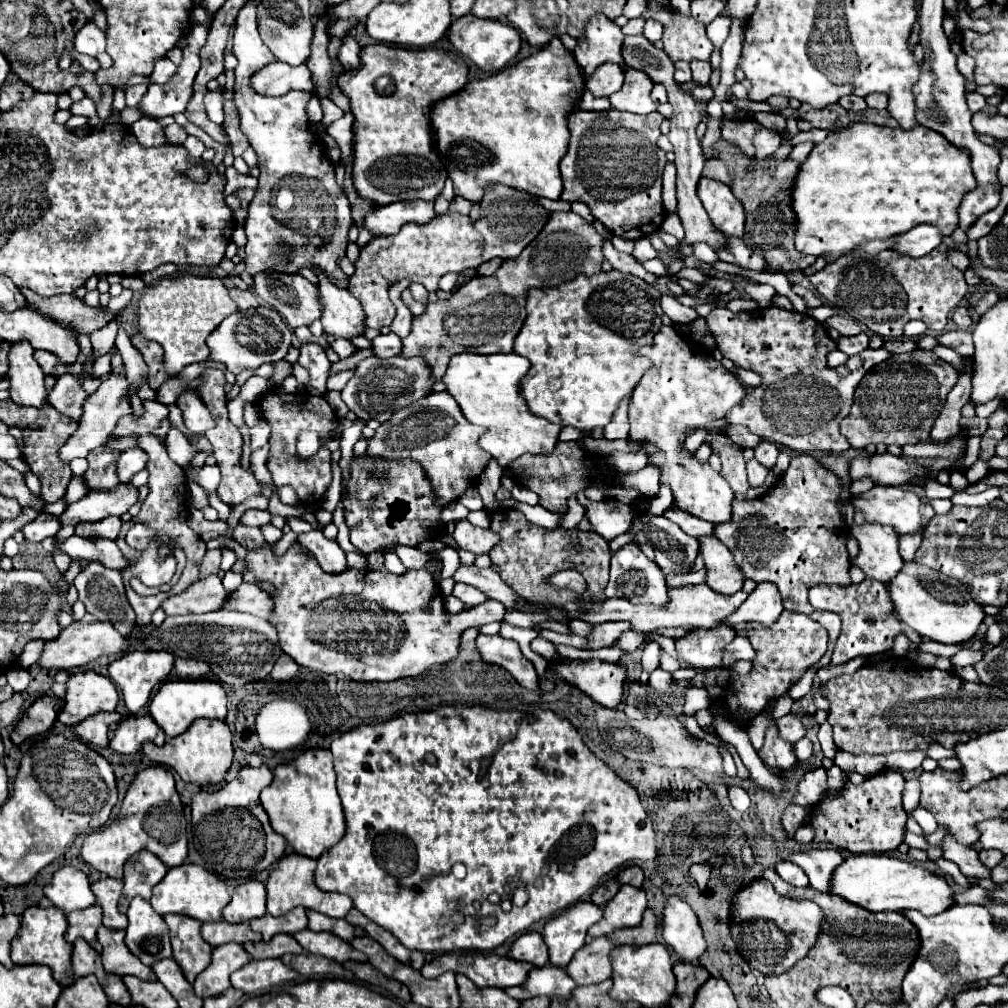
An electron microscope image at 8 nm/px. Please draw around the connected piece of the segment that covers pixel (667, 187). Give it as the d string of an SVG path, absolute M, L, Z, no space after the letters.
M668 163L664 169L662 197L664 197L664 209L668 213L676 213L676 165L674 163Z

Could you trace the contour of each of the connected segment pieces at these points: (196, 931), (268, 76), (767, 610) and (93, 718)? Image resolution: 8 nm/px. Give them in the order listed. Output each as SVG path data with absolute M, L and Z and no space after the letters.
M166 915L164 921L170 929L174 961L180 965L186 981L192 983L208 967L212 955L212 947L200 935L202 923L186 915Z
M274 61L252 77L252 87L260 95L286 95L294 89L314 93L314 81L306 63L290 67L288 63Z
M758 583L758 587L748 595L748 599L740 605L740 609L736 609L726 619L726 625L756 621L768 627L778 619L782 611L784 611L784 605L782 605L778 587L774 587L774 583Z
M102 711L98 715L90 715L90 719L84 719L82 723L78 723L74 727L74 733L76 737L80 737L82 741L88 741L90 745L96 745L96 747L108 747L108 725L110 723L116 723L120 721L122 715L118 711Z

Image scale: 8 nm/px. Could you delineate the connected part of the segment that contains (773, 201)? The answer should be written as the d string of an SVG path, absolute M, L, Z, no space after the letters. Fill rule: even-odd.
M732 147L730 151L718 151L718 157L708 159L704 165L704 177L726 183L742 201L746 211L744 243L766 259L768 271L802 271L816 261L814 255L798 255L794 247L794 209L790 207L790 187L794 187L794 175L798 175L798 167L800 163L792 159L756 161L748 155L742 155L738 147ZM750 167L754 167L754 171L750 171Z

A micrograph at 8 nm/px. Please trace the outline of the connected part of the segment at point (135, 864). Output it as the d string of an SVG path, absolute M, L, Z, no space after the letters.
M138 851L138 855L132 855L124 867L124 893L120 899L120 911L126 913L128 903L136 895L150 899L152 887L164 879L166 871L168 867L150 851Z

